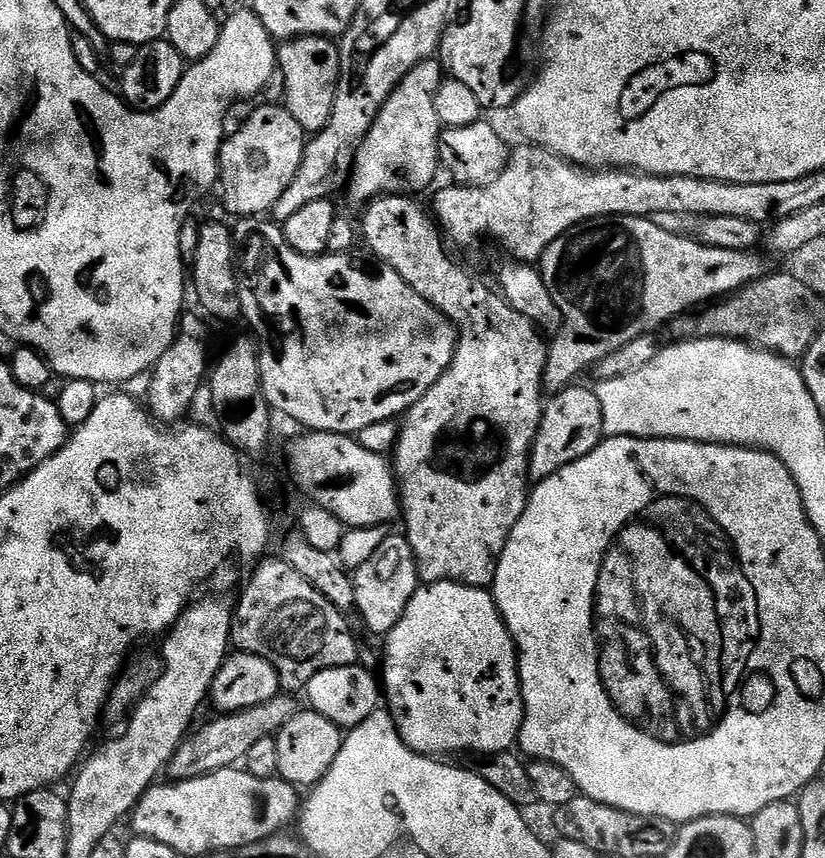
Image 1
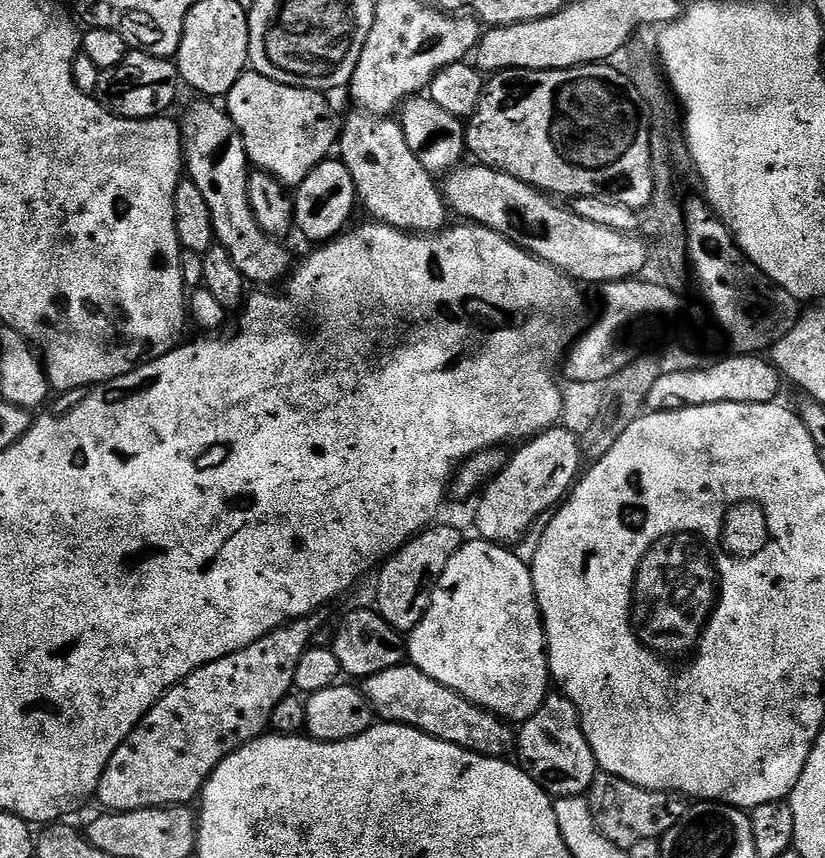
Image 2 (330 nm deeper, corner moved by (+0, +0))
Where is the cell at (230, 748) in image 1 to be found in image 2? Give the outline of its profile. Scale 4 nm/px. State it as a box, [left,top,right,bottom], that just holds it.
[362,662,516,758]

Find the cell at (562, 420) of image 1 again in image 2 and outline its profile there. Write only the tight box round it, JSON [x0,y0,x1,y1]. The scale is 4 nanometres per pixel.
[475,426,582,546]

